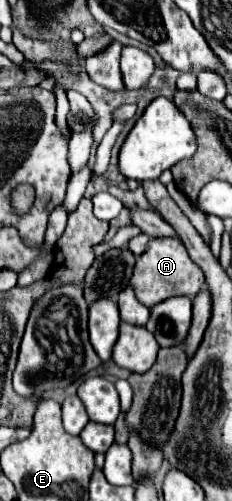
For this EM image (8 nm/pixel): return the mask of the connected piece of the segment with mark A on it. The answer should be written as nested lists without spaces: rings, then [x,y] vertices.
[[[158,237],[148,241],[148,249],[136,259],[134,275],[130,279],[134,293],[140,303],[146,307],[154,307],[156,303],[174,297],[174,295],[188,295],[194,297],[204,285],[202,269],[188,257],[186,247],[178,237]]]

